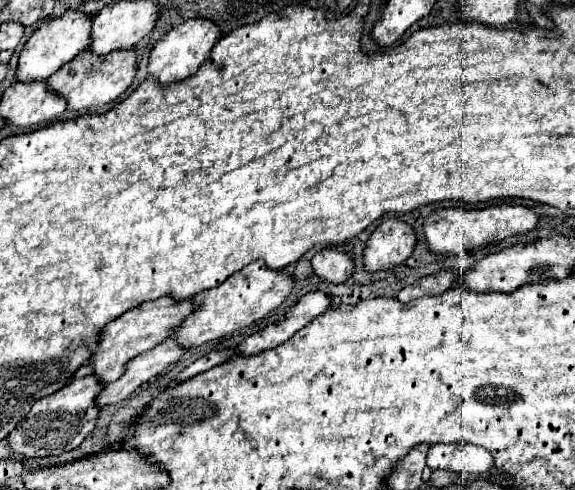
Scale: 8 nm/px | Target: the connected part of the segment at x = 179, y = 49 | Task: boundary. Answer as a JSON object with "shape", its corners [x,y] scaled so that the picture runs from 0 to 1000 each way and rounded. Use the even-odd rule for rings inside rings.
{"shape":[[[325,39],[322,47],[297,59],[280,84],[270,88],[259,116],[259,153],[270,153],[283,173],[336,153],[346,141],[346,133],[363,116],[363,104],[381,84],[381,76],[384,76],[384,59],[370,43]]]}

